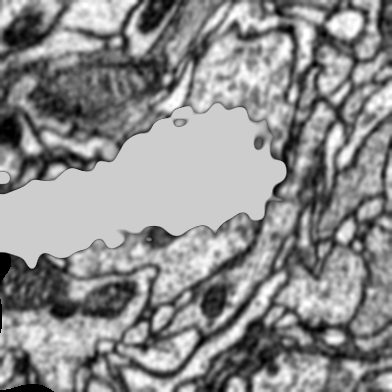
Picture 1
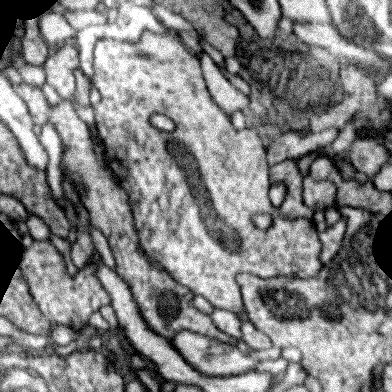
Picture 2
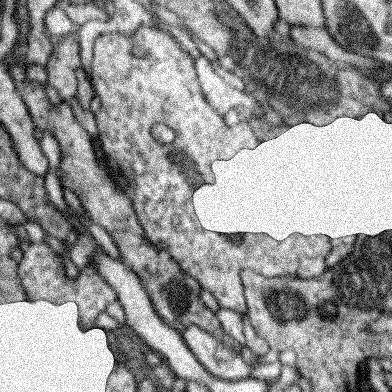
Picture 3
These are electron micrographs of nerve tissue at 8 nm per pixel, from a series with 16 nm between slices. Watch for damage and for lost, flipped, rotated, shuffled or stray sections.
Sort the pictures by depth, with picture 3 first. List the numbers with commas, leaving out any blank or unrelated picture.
3, 2, 1

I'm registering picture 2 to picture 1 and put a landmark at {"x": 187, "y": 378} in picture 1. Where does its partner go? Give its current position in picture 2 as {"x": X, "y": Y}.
{"x": 188, "y": 381}

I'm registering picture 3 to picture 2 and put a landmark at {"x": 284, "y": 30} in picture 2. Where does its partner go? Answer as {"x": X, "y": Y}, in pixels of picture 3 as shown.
{"x": 282, "y": 34}

